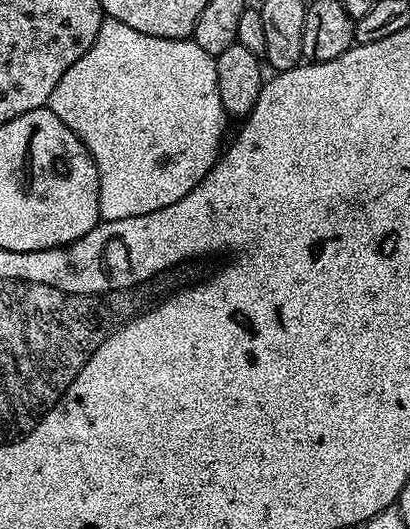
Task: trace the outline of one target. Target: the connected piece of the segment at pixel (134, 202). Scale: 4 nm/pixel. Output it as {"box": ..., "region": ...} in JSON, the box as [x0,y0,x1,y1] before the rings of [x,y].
{"box":[47,17,227,222],"region":[[[106,17],[102,21],[99,36],[95,36],[95,44],[91,44],[91,48],[87,48],[87,52],[79,56],[79,60],[75,60],[75,64],[71,64],[67,72],[63,72],[59,84],[55,84],[55,92],[51,92],[47,105],[51,112],[55,112],[55,116],[59,116],[59,120],[63,120],[63,124],[67,124],[67,128],[71,128],[71,132],[75,132],[75,136],[79,136],[79,140],[95,160],[99,172],[99,212],[102,219],[107,222],[143,216],[147,212],[167,208],[175,204],[175,200],[183,200],[183,196],[190,194],[203,180],[203,176],[207,176],[207,172],[212,170],[223,150],[221,133],[225,130],[227,115],[219,100],[216,57],[203,52],[203,48],[199,48],[199,44],[195,44],[189,38],[147,36],[147,32],[135,32],[135,28],[127,28],[127,24],[114,18]]]}

